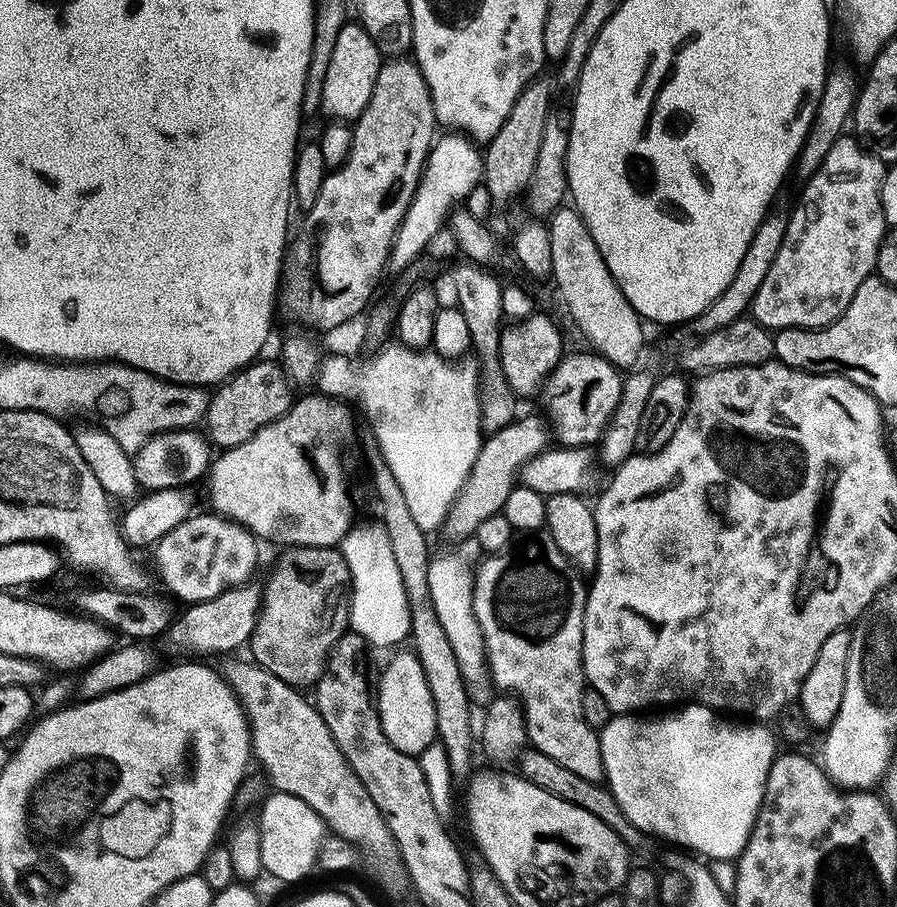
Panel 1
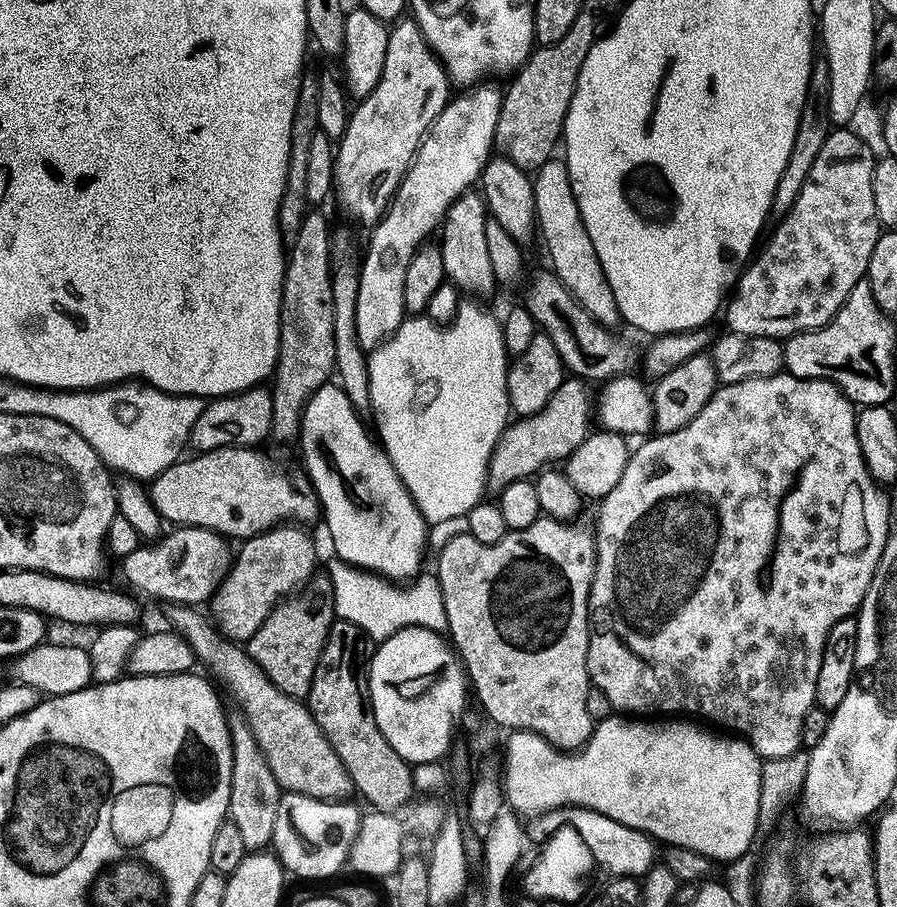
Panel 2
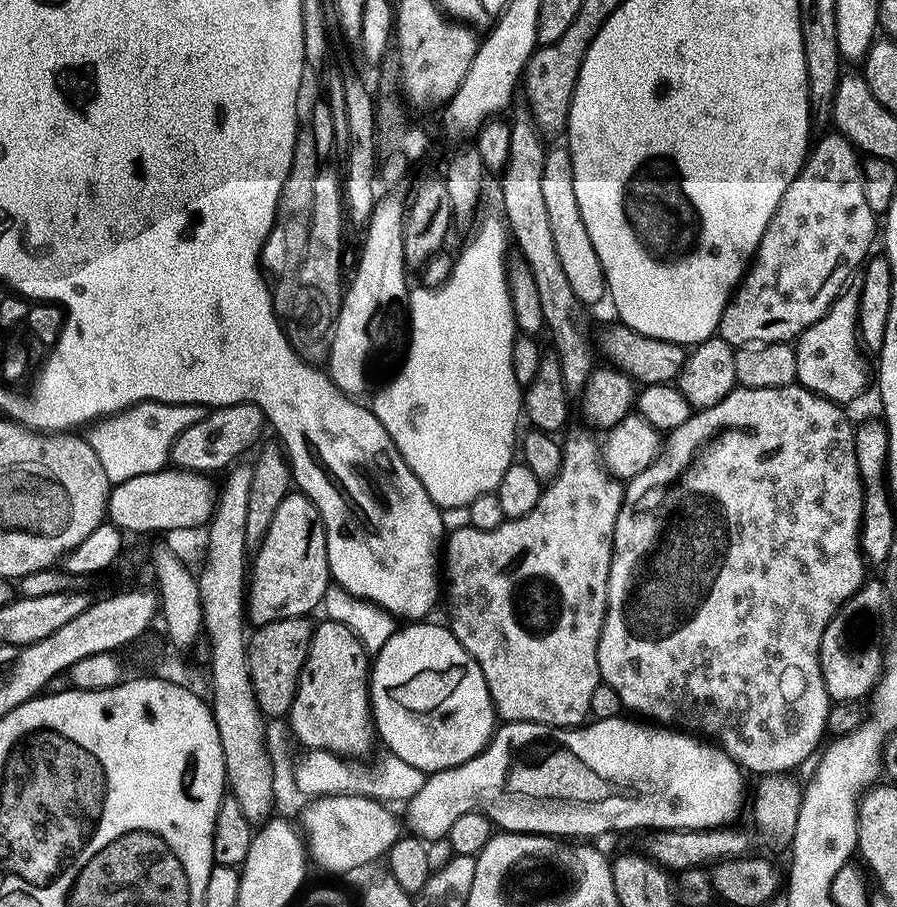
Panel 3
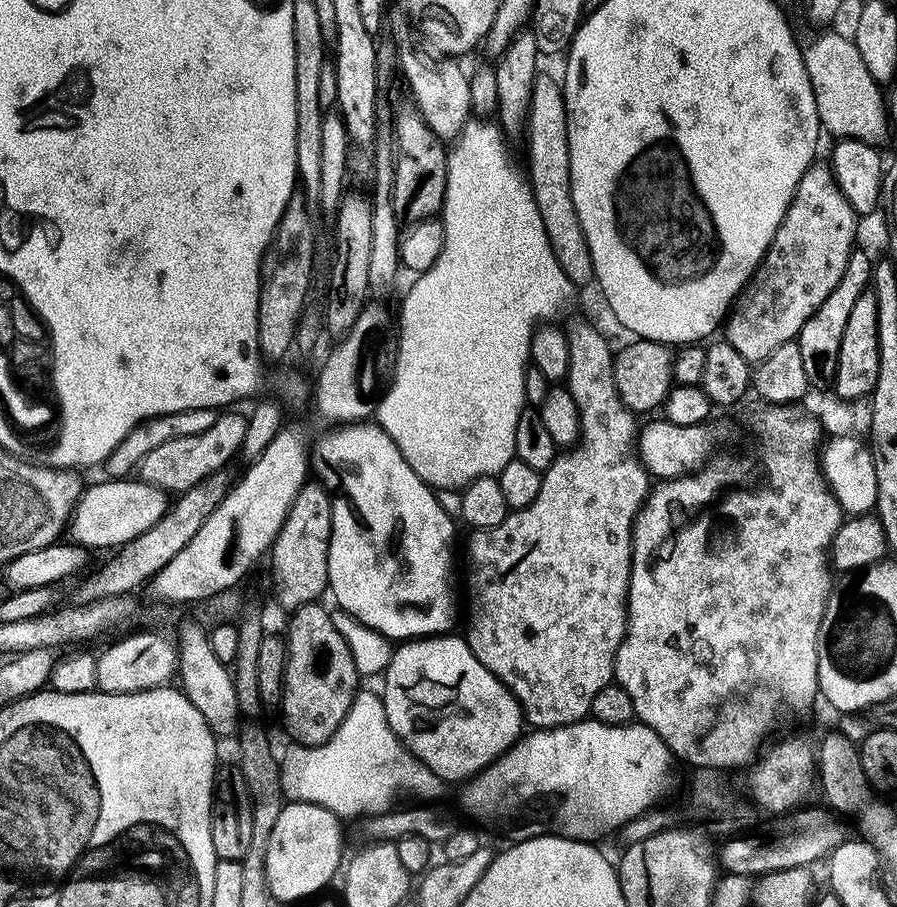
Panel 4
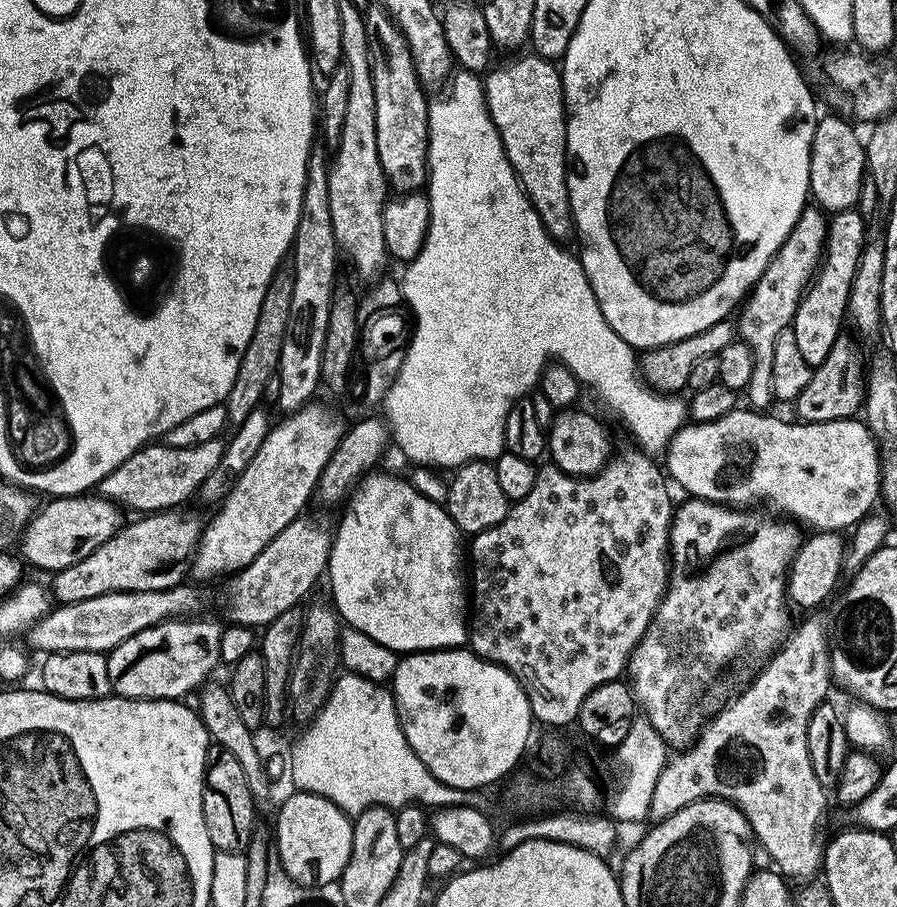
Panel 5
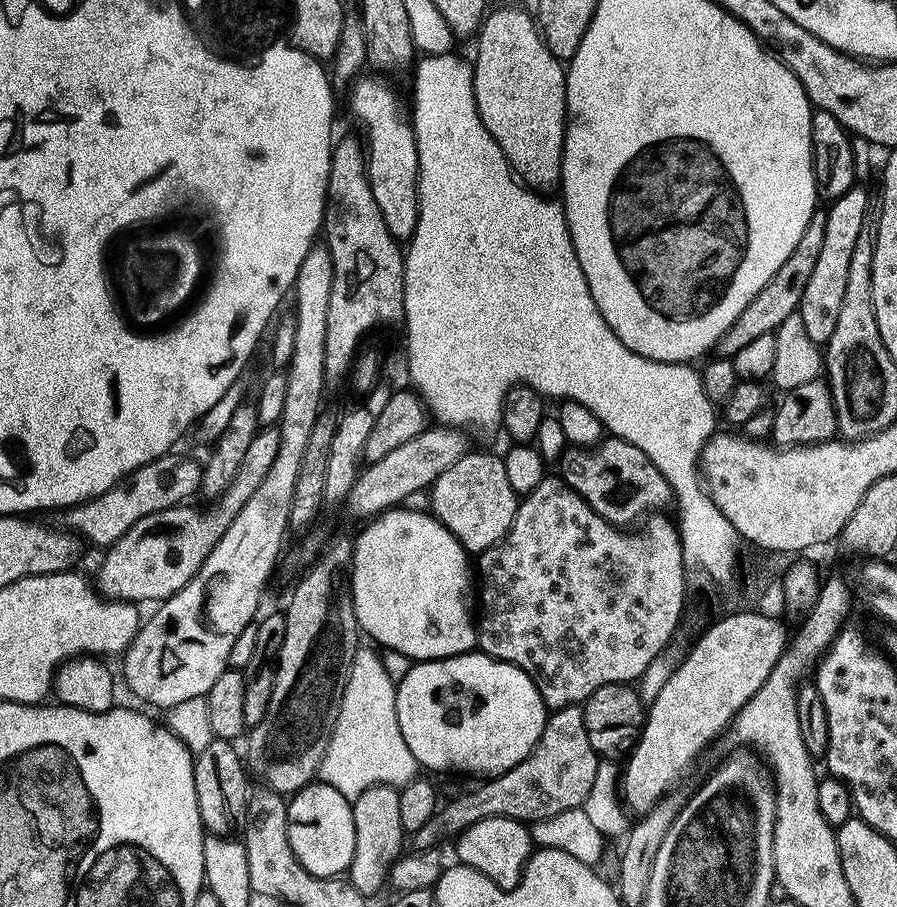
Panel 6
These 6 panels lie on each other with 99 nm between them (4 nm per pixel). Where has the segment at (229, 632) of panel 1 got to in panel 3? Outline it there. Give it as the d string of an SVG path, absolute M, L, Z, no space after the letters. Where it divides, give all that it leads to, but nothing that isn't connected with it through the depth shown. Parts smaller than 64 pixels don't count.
M289 491L282 502L278 502L278 510L274 510L274 518L270 522L270 530L262 538L262 542L254 550L250 560L250 571L246 583L246 616L253 625L269 624L282 618L295 616L307 617L321 607L324 595L330 585L328 571L328 547L326 546L326 530L322 522L322 514L318 514L318 506L310 502L303 492Z

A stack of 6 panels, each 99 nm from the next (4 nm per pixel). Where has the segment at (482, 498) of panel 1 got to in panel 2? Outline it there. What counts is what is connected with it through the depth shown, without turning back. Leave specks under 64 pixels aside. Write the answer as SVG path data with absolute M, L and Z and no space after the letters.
M566 378L562 386L550 398L550 402L538 414L521 416L513 419L500 436L496 449L488 460L488 483L493 493L500 493L510 482L527 480L535 477L553 462L567 461L569 456L582 446L582 442L590 435L588 423L594 420L594 396L588 393L589 385L579 378Z

